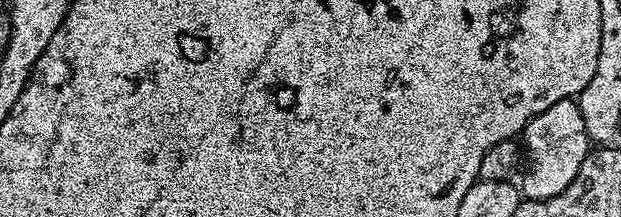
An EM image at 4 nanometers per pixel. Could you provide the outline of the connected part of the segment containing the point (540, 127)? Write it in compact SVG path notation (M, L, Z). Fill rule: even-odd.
M576 99L555 102L555 106L536 116L525 127L523 148L527 153L527 167L519 180L522 197L525 200L550 200L555 194L563 194L563 190L571 186L575 174L579 174L579 166L583 166L583 158L587 158L591 150L587 126Z

